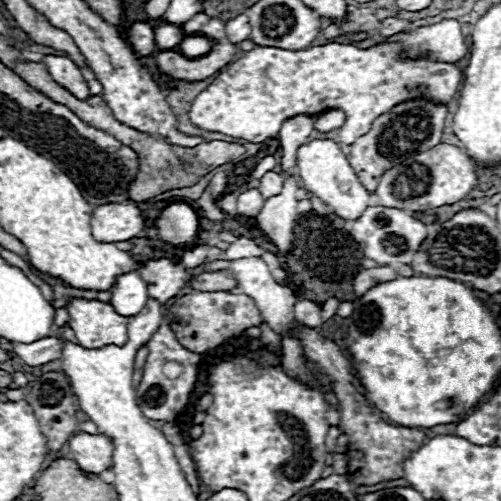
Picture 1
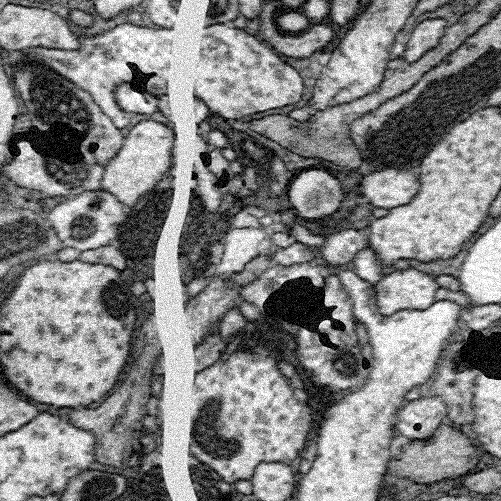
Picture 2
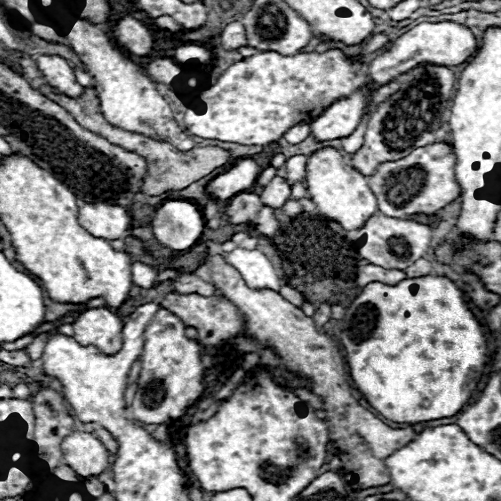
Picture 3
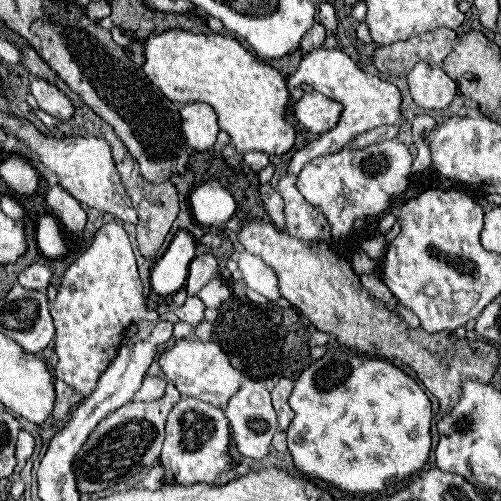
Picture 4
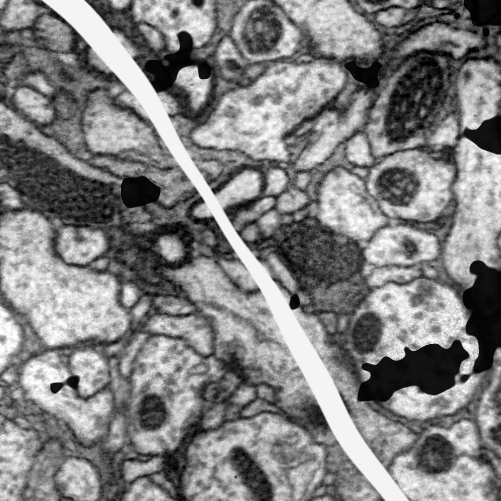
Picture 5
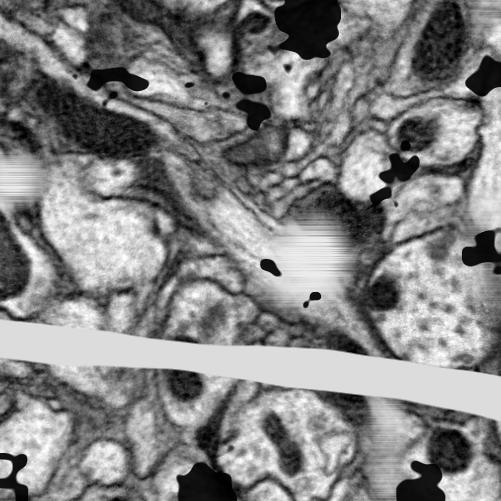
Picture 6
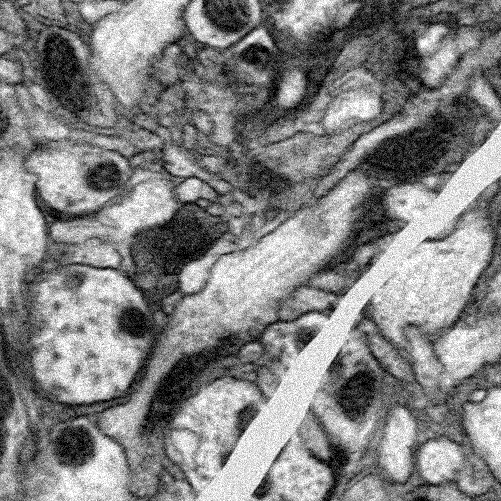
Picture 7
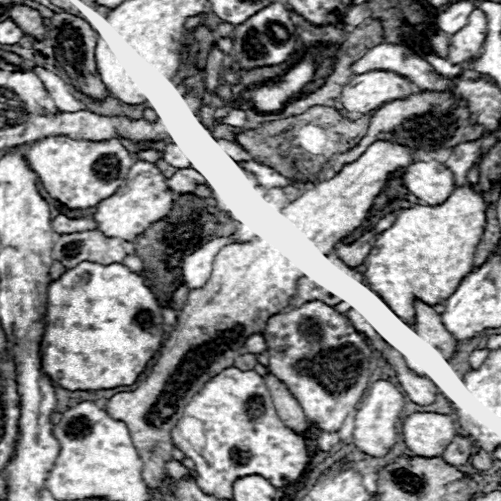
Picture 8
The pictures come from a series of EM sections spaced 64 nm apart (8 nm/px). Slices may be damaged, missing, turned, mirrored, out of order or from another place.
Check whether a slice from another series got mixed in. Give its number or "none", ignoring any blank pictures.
none

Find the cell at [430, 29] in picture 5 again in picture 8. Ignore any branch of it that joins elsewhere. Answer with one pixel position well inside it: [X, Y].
[8, 33]

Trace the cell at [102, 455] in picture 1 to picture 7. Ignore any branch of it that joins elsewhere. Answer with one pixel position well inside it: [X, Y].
[438, 461]

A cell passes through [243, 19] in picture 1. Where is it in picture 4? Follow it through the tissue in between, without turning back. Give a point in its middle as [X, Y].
[37, 276]

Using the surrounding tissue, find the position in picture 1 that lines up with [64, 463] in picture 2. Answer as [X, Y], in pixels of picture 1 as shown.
[427, 480]

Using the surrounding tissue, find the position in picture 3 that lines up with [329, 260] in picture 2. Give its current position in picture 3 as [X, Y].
[167, 291]

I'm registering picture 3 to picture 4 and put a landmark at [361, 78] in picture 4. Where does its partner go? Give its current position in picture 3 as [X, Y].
[66, 385]

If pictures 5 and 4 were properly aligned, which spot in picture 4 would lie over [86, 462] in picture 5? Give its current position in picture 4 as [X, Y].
[411, 93]

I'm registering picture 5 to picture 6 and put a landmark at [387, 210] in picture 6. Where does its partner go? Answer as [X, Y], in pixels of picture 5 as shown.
[366, 251]

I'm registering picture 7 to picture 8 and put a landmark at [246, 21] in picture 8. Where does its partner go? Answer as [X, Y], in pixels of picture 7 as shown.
[228, 48]

